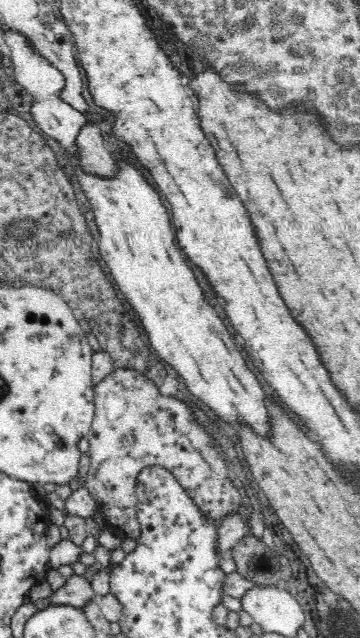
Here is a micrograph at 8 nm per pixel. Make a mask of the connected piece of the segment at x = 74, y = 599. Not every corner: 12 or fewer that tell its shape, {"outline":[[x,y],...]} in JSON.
{"outline":[[73,574],[48,597],[50,605],[82,608],[98,598],[83,575]]}

